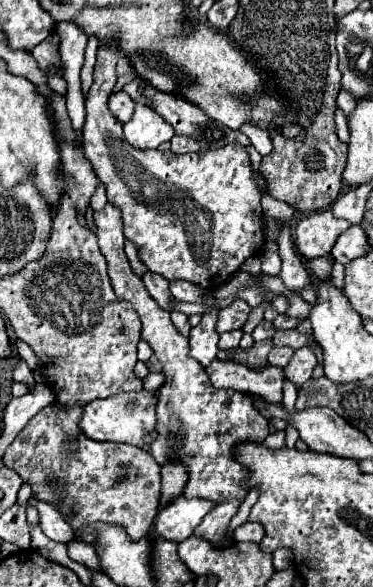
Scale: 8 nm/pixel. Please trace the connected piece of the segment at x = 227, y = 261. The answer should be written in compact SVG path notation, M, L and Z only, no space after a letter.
M101 44L99 50L97 50L97 64L95 64L95 74L93 74L93 86L89 88L87 96L85 96L85 126L83 126L83 148L85 148L85 154L87 158L91 160L93 164L93 170L97 174L97 178L107 186L107 200L113 204L113 206L119 206L121 212L123 212L123 224L125 224L125 238L131 240L135 246L137 246L137 252L139 252L139 260L155 274L161 274L163 278L167 280L187 280L191 284L197 284L199 288L203 288L205 292L215 292L223 282L227 282L227 278L239 270L239 266L251 258L251 256L257 256L259 250L263 248L265 244L265 234L263 234L263 212L261 212L261 188L257 184L257 180L253 178L253 170L251 170L251 164L249 164L249 154L245 150L245 146L233 142L233 144L227 144L223 148L215 148L215 150L205 150L205 152L195 152L195 154L173 154L171 150L169 152L161 152L161 150L135 150L133 146L127 146L127 140L123 138L123 124L119 124L113 114L109 112L107 108L107 98L117 82L117 74L115 74L115 64L119 60L121 52L115 44Z

